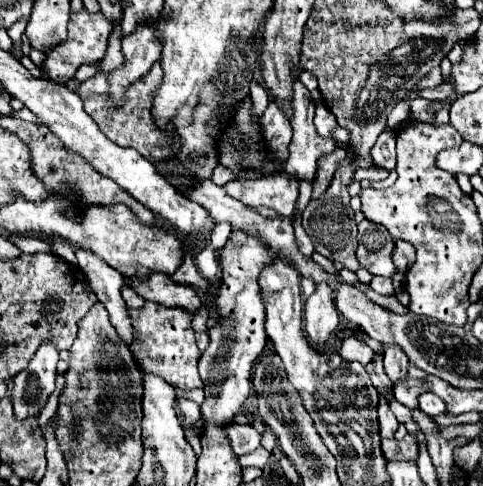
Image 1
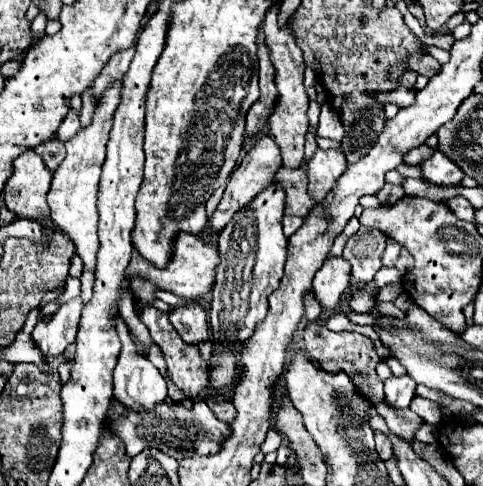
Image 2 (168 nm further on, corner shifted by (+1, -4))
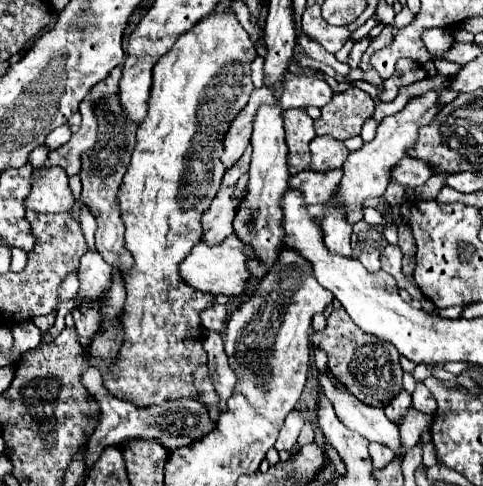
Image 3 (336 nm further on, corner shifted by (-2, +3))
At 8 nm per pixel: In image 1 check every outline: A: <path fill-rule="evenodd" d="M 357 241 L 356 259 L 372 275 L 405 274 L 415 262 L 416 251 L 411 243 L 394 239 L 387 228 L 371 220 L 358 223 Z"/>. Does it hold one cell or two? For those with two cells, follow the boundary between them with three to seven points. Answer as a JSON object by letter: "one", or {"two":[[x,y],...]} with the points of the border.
{"A":{"two":[[394,239],[394,250],[391,258],[394,267],[398,271]]}}

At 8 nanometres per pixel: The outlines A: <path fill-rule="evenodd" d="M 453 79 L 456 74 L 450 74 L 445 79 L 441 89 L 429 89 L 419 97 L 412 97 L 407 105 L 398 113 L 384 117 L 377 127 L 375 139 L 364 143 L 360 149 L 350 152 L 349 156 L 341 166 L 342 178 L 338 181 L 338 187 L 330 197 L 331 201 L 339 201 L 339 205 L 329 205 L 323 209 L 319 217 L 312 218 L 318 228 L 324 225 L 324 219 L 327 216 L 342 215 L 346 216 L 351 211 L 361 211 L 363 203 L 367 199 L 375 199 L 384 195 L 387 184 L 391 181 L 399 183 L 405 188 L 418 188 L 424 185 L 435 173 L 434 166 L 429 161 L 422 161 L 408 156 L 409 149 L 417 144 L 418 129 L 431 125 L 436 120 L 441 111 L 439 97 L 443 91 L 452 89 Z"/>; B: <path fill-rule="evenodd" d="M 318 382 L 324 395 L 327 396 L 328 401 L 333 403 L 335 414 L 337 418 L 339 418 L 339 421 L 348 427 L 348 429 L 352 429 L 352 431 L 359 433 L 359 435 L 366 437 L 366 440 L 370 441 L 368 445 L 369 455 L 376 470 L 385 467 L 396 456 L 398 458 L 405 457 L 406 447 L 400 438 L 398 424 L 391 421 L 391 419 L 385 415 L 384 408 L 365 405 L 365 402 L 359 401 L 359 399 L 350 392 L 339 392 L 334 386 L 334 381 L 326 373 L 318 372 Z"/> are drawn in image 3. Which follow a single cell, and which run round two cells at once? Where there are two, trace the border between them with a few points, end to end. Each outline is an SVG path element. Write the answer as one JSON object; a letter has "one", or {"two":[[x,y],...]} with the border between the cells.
{"A":{"two":[[406,155],[392,169],[389,177],[391,180]]},"B":{"two":[[370,442],[381,442],[396,455]]}}

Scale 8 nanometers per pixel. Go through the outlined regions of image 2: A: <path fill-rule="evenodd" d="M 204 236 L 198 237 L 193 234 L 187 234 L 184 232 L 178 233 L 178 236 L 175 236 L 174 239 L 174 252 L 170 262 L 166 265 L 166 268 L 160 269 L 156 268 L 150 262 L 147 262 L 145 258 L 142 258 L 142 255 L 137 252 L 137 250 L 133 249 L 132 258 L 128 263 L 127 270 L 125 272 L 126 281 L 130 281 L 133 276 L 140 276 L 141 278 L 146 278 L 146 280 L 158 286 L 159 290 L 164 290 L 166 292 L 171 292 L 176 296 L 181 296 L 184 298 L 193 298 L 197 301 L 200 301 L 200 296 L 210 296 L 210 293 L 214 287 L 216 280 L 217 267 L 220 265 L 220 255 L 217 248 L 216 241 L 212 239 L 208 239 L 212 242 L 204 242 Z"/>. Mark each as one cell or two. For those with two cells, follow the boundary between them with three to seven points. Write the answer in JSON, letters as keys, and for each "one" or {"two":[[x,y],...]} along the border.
{"A":"one"}

